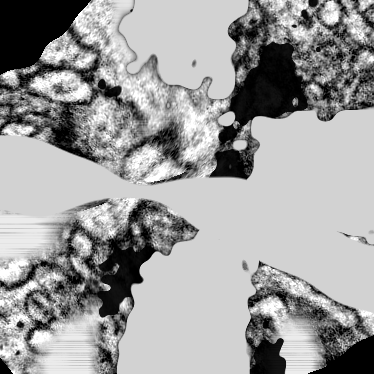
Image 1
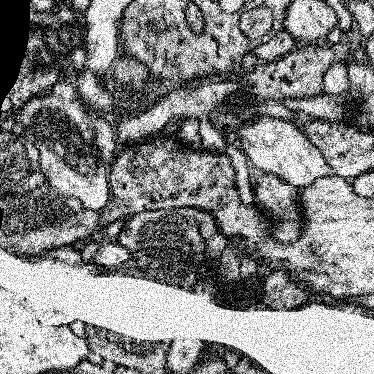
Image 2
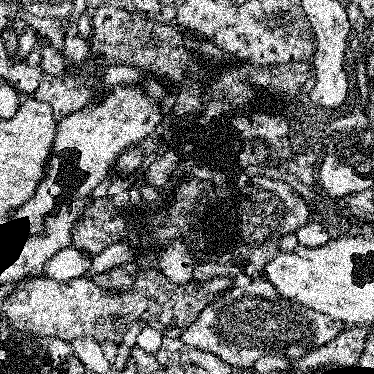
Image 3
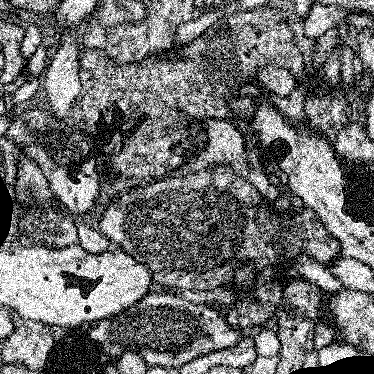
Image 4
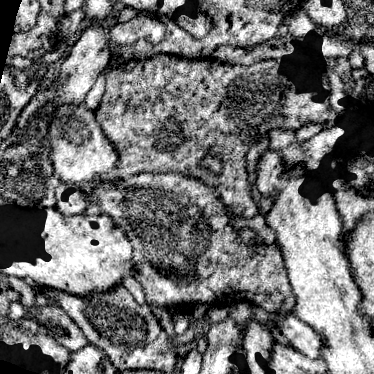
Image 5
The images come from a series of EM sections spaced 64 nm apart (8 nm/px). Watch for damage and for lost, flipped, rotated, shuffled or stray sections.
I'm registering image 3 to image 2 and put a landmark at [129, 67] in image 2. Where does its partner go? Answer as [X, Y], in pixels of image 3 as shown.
[294, 66]

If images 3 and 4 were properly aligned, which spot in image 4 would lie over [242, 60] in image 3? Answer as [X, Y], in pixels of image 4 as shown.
[149, 54]

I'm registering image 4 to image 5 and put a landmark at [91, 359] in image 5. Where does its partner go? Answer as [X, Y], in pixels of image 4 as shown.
[150, 373]

